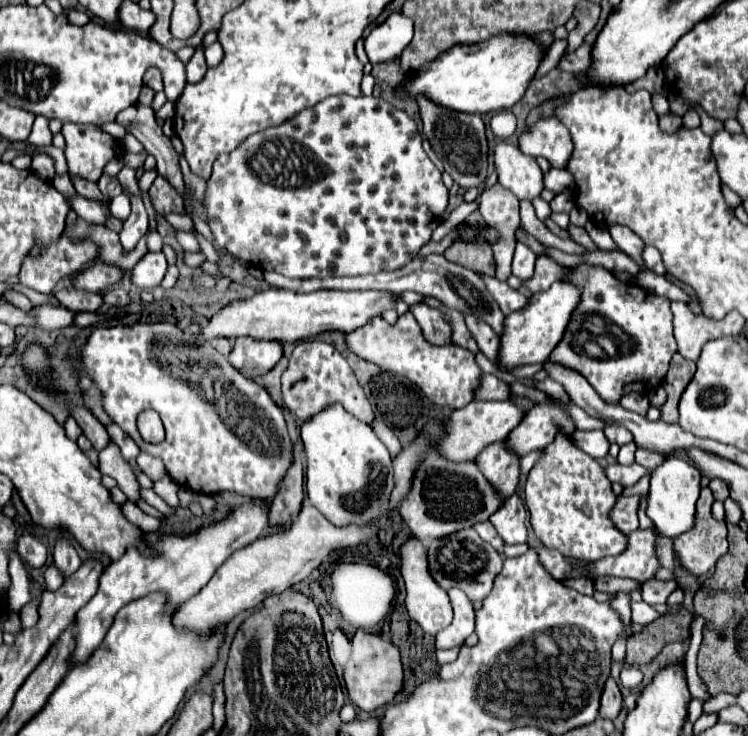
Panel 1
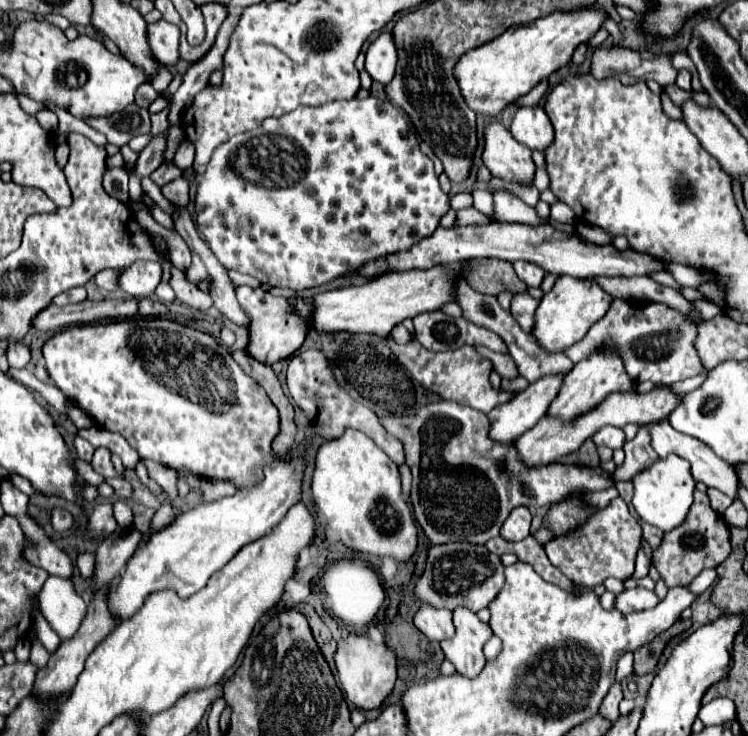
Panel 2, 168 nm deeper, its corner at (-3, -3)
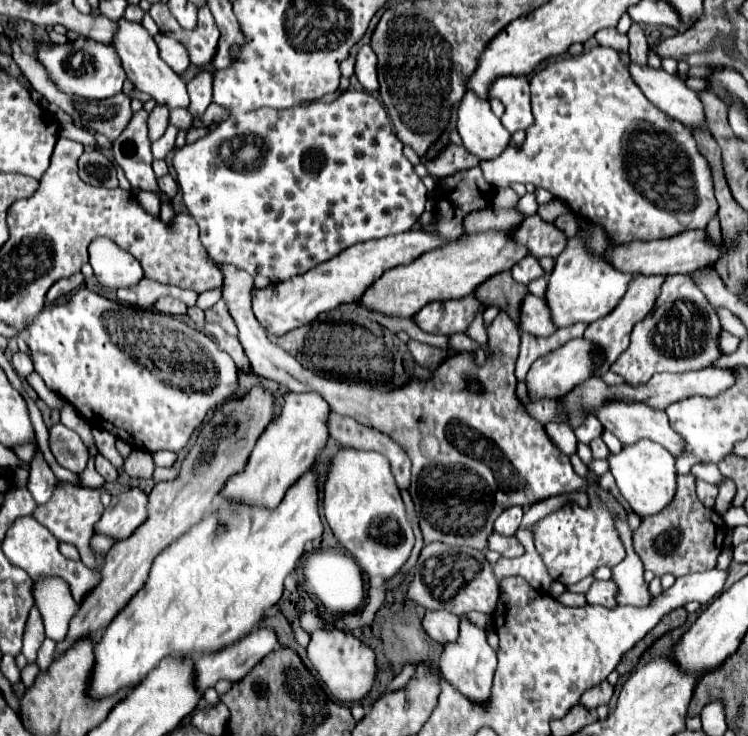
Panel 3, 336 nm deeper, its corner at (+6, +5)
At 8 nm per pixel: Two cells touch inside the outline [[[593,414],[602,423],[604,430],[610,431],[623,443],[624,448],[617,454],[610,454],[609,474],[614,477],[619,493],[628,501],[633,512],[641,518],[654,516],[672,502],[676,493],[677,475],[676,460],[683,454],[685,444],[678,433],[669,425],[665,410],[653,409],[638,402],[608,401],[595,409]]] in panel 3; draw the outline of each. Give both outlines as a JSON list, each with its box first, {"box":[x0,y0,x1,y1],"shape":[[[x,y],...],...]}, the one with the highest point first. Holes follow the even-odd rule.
[{"box":[593,401,685,458],"shape":[[[608,401],[602,407],[595,409],[593,414],[602,423],[604,430],[610,431],[623,443],[632,445],[640,440],[649,439],[653,443],[668,449],[674,457],[679,458],[685,450],[685,444],[678,433],[669,425],[665,410],[653,409],[649,405],[638,402]]]},{"box":[608,439,679,518],"shape":[[[649,439],[623,446],[617,455],[610,454],[608,457],[609,474],[614,477],[619,493],[628,501],[633,512],[641,518],[654,516],[665,509],[675,497],[679,474],[676,469],[677,458],[668,449]]]}]

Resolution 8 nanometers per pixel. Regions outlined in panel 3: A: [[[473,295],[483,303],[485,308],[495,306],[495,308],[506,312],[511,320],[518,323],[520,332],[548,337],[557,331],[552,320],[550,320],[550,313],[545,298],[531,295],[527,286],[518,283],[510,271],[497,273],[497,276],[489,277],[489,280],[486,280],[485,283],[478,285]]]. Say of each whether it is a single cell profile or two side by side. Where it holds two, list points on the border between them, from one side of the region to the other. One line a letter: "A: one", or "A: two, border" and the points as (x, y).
A: two, border (529, 292), (520, 302), (518, 322)

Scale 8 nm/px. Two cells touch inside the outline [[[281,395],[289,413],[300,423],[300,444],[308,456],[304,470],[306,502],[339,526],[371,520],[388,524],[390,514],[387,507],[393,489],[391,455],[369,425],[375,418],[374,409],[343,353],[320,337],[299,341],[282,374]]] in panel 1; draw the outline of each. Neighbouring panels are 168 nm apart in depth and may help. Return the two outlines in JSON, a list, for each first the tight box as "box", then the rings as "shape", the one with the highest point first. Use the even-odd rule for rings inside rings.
[{"box":[281,337,375,424],"shape":[[[320,337],[296,344],[288,367],[281,377],[281,395],[283,404],[298,423],[318,414],[333,402],[339,402],[349,414],[353,414],[361,422],[370,424],[375,418],[374,409],[343,353]]]},{"box":[299,402,393,526],"shape":[[[333,402],[300,422],[299,432],[301,447],[308,456],[304,470],[306,502],[339,526],[371,520],[388,524],[387,507],[393,489],[391,455],[369,423],[361,422],[339,402]]]}]

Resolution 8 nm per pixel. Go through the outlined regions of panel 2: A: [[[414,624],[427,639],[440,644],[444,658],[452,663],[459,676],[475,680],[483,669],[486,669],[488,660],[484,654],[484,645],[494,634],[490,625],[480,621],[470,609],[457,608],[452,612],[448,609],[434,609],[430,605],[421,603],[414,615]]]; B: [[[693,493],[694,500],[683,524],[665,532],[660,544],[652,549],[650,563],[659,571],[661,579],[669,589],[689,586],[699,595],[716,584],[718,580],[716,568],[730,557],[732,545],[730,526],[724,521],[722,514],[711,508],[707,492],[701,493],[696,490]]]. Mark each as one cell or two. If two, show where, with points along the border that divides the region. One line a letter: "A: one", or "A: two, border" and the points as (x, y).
A: two, border (452, 612), (452, 622), (455, 627), (454, 634), (439, 643)
B: two, border (715, 570), (704, 569), (689, 585)

